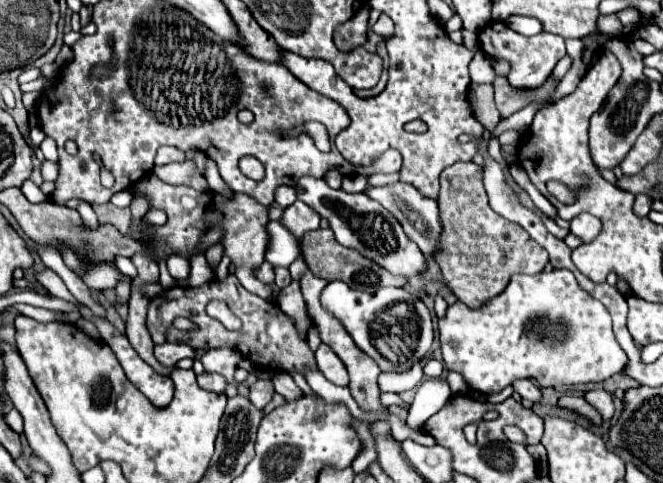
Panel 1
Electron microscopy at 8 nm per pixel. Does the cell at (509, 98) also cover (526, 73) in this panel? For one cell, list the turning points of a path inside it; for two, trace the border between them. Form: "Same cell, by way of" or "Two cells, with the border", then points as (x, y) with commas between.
Two cells, with the border (508, 79), (509, 83), (516, 89), (533, 90), (536, 88), (541, 88), (548, 81), (548, 78), (552, 76)

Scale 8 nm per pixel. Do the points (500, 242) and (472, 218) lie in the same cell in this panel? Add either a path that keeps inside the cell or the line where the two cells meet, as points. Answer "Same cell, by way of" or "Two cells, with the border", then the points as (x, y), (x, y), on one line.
Same cell, by way of (490, 227)

